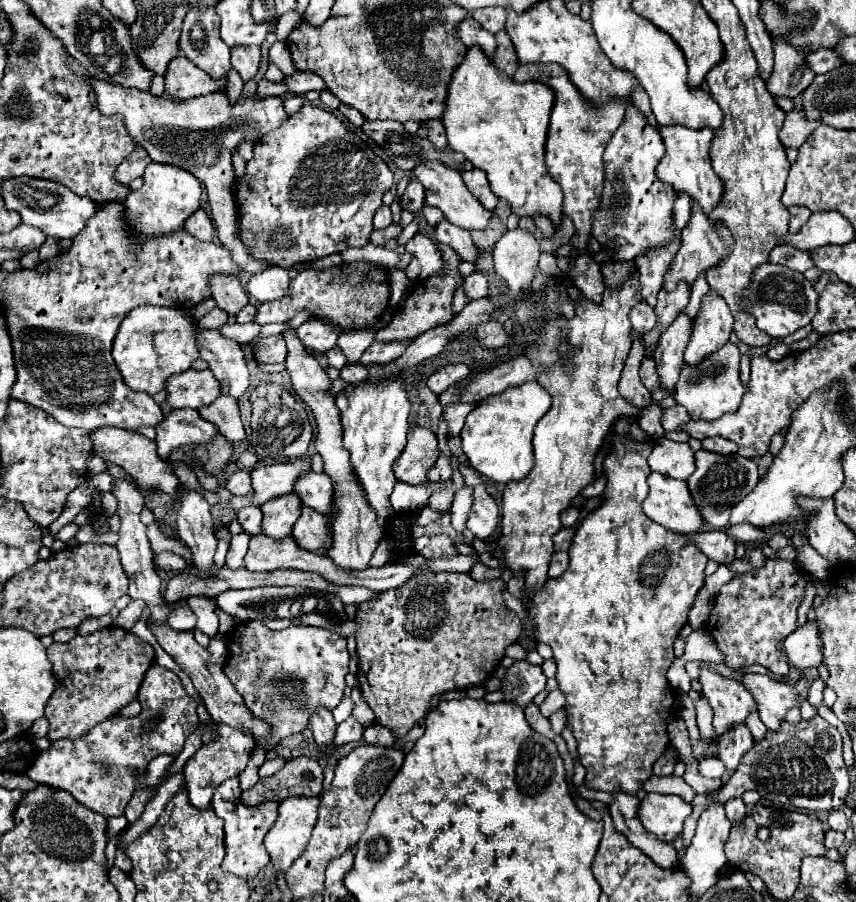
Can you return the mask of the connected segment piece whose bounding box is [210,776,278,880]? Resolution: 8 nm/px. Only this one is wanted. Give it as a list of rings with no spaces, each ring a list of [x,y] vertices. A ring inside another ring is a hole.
[[[238,776],[228,778],[226,782],[222,782],[216,788],[214,798],[210,802],[210,808],[216,812],[216,816],[220,816],[224,820],[226,856],[222,862],[222,870],[226,870],[234,876],[240,876],[244,880],[250,880],[270,862],[270,856],[264,848],[264,836],[268,834],[268,830],[272,828],[272,824],[278,816],[278,804],[276,802],[264,802],[260,806],[244,806],[240,802],[240,794],[242,794],[242,790],[238,784]]]

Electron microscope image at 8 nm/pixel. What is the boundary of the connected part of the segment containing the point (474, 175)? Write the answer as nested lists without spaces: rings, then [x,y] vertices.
[[[472,168],[470,172],[462,172],[462,178],[464,178],[466,188],[482,202],[482,206],[484,206],[486,210],[494,210],[494,208],[496,208],[498,198],[492,194],[484,170]]]

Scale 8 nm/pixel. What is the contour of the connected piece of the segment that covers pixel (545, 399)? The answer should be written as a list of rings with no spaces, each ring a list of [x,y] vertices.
[[[526,382],[516,388],[504,390],[504,394],[484,398],[474,412],[466,416],[462,428],[462,448],[482,476],[492,482],[506,484],[510,480],[522,480],[534,468],[532,432],[536,422],[550,410],[552,398],[538,382]]]

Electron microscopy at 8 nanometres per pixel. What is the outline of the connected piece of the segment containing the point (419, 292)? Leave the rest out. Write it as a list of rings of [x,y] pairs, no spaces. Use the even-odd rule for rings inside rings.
[[[438,244],[436,246],[442,254],[442,262],[444,262],[444,270],[442,274],[434,274],[426,280],[420,280],[420,282],[414,282],[408,290],[408,298],[402,306],[402,310],[394,312],[392,320],[388,322],[388,326],[384,326],[384,330],[378,330],[376,332],[376,340],[380,342],[392,342],[392,340],[414,340],[418,334],[434,328],[434,326],[440,326],[440,324],[446,324],[454,318],[454,312],[452,312],[452,296],[454,296],[454,290],[456,286],[464,280],[458,272],[458,264],[462,262],[462,258],[446,244]]]

